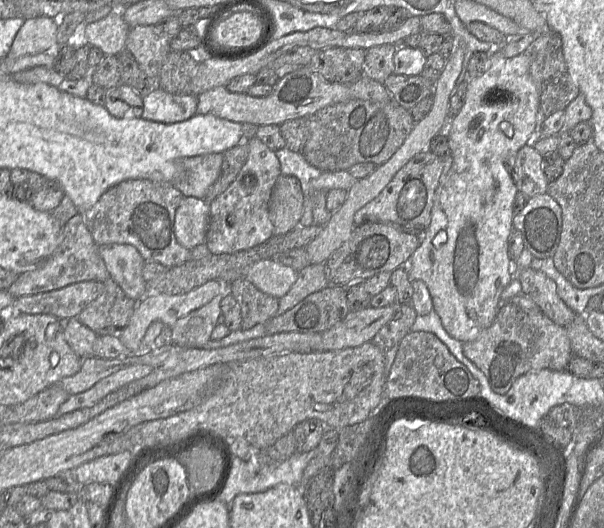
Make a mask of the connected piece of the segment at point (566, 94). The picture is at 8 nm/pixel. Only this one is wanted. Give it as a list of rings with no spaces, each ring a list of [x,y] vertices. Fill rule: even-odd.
[[[550,30],[537,34],[525,50],[530,59],[530,75],[539,92],[540,106],[537,114],[537,129],[545,118],[552,113],[564,110],[580,94],[578,87],[569,75],[562,50],[562,40],[559,34]]]

